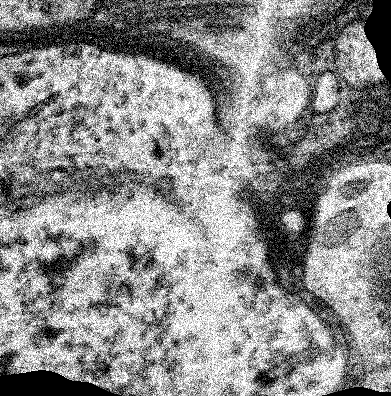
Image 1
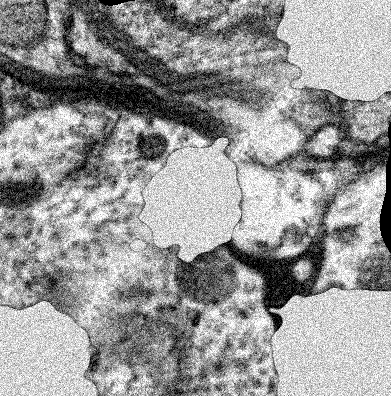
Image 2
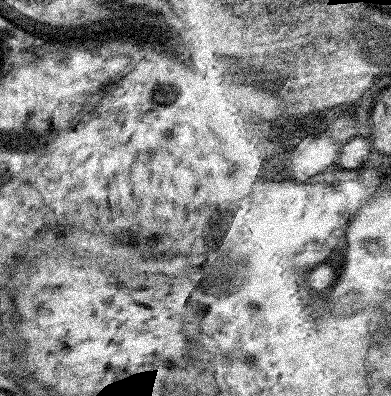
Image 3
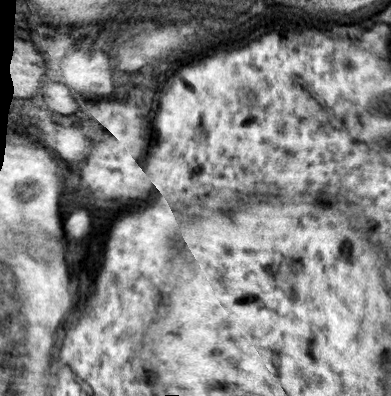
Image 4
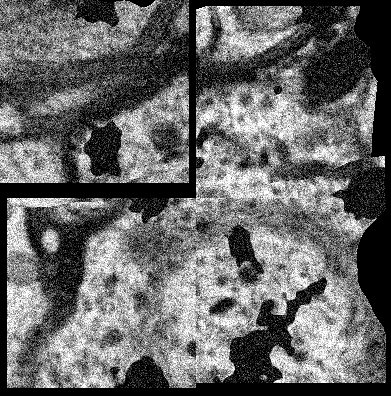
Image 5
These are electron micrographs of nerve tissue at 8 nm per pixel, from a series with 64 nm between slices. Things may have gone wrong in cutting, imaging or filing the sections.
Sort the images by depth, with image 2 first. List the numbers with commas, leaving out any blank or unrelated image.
2, 3, 5, 4, 1

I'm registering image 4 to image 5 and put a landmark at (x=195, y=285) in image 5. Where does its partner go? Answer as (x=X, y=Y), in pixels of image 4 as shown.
(x=209, y=267)

